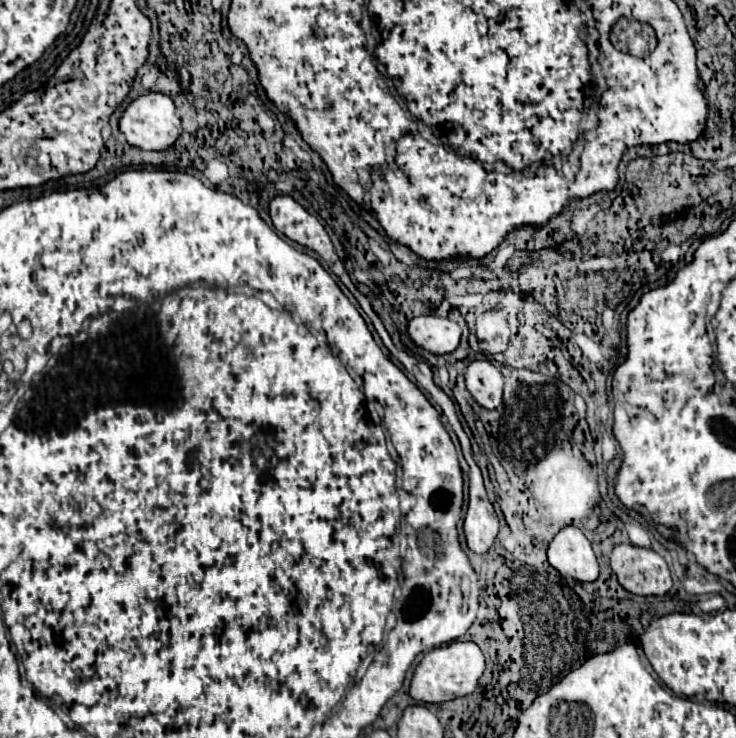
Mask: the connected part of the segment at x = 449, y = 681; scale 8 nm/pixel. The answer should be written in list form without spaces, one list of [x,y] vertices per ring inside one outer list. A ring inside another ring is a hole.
[[[453,642],[441,648],[433,648],[423,656],[423,660],[417,664],[413,672],[409,696],[425,704],[439,704],[439,702],[467,696],[475,690],[483,670],[485,670],[485,658],[479,646],[473,642]]]

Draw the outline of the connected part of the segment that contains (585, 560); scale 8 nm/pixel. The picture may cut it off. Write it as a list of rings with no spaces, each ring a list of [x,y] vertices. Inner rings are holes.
[[[565,526],[551,540],[549,564],[565,578],[573,578],[579,582],[593,582],[599,576],[599,564],[593,554],[589,540],[575,526]]]

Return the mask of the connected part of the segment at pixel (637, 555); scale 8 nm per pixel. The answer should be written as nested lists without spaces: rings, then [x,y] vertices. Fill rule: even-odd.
[[[619,544],[609,554],[611,570],[619,584],[637,596],[665,596],[671,590],[667,562],[653,550]]]

